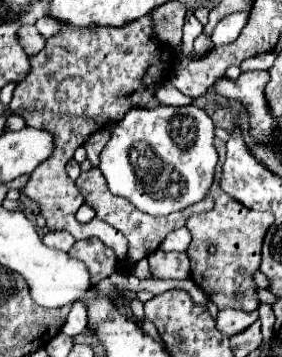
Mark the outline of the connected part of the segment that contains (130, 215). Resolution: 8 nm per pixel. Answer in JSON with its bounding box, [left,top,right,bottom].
[76,167,214,265]

